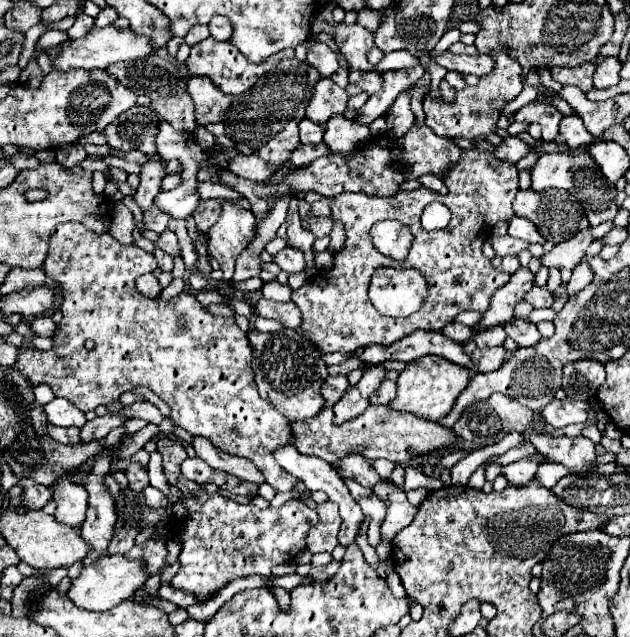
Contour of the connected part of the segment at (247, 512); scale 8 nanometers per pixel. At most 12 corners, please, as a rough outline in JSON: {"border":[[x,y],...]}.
{"border":[[156,444],[186,518],[170,580],[208,596],[306,548],[318,520],[296,499],[240,506],[182,478],[186,450]]}

